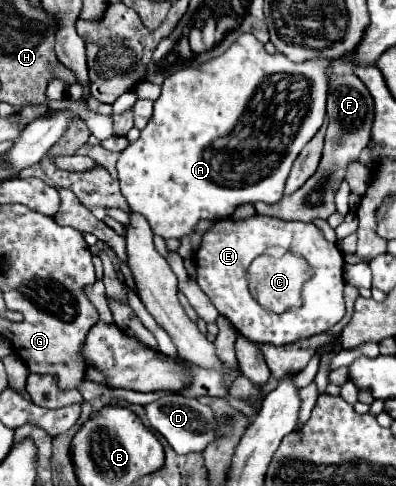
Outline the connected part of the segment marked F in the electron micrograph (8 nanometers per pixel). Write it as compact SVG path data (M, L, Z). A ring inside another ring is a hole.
M335 76L329 82L329 96L327 96L327 134L325 134L325 148L319 162L317 172L291 196L283 196L281 202L269 204L255 204L257 214L275 216L283 220L299 220L299 222L313 222L315 218L329 218L335 212L335 192L341 180L347 174L349 162L357 160L361 150L371 142L371 124L373 124L375 108L373 98L367 86L357 76Z

